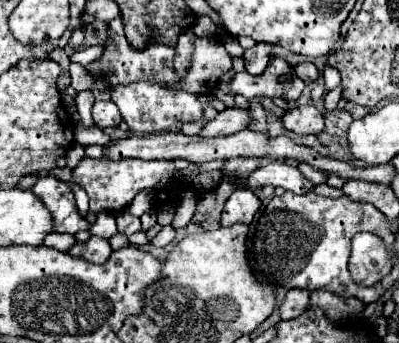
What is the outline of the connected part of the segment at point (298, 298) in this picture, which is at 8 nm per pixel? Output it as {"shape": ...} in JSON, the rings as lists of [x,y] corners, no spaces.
{"shape":[[[304,289],[288,291],[280,305],[280,319],[290,321],[290,319],[296,319],[298,315],[302,315],[308,307],[308,297],[310,297],[310,291],[304,291]]]}

